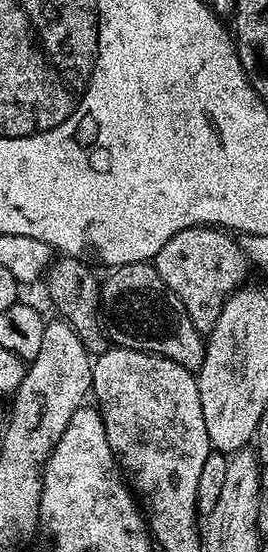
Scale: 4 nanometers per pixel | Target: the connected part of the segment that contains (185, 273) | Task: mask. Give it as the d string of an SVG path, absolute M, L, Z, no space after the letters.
M196 225L179 231L179 235L171 235L171 239L159 247L151 263L159 271L159 279L179 295L191 323L195 323L203 335L213 330L225 300L246 284L245 276L251 270L251 262L245 256L240 240L220 227L207 225Z

